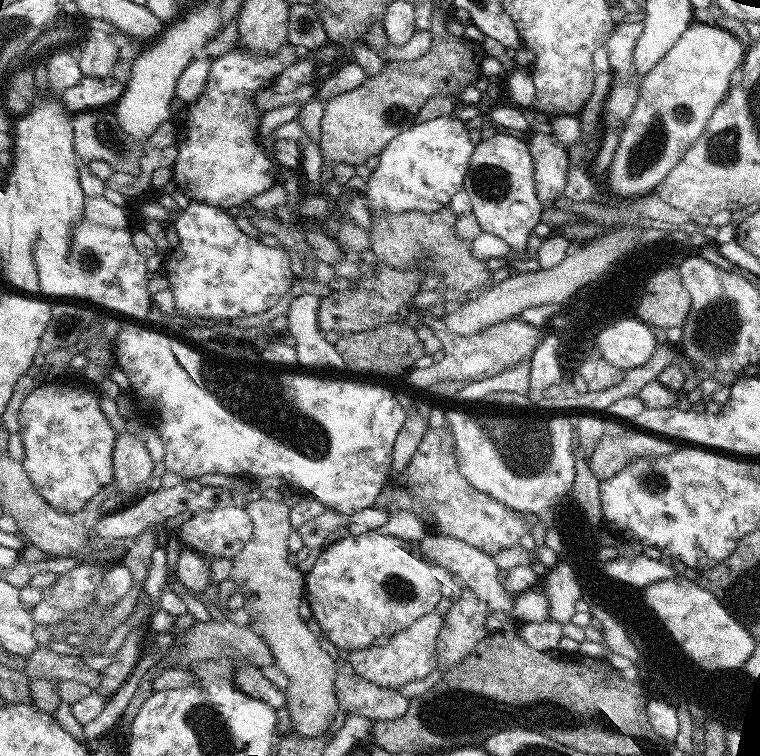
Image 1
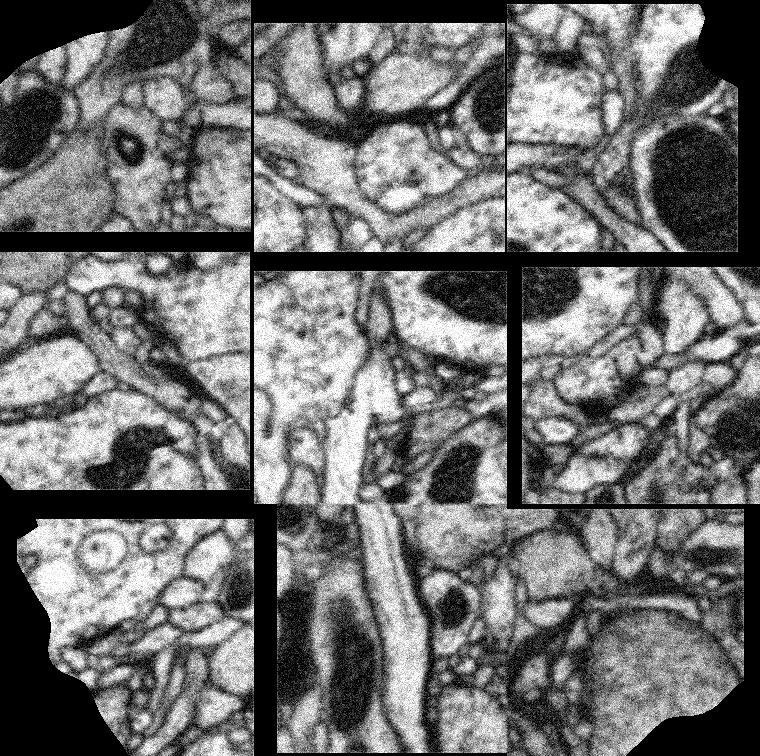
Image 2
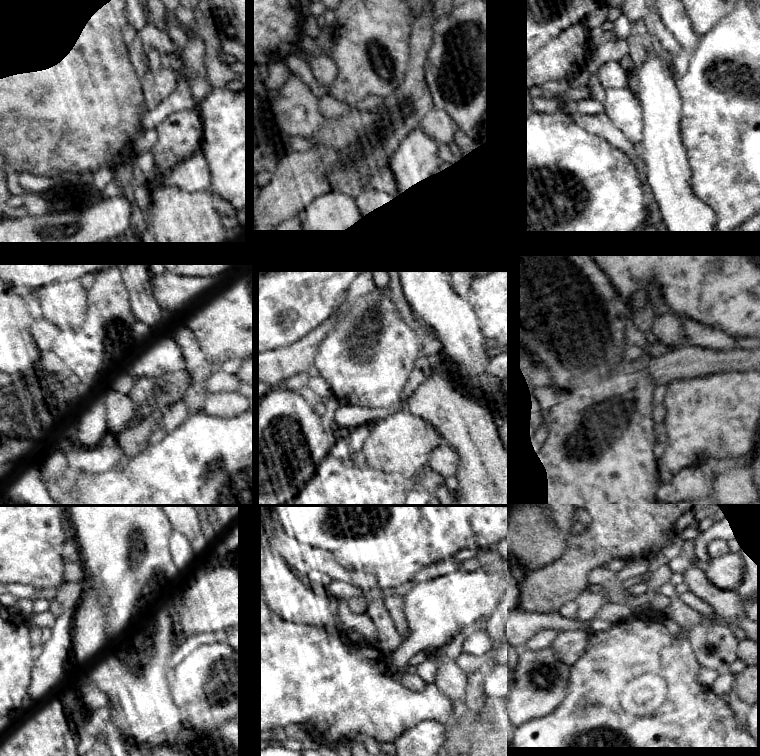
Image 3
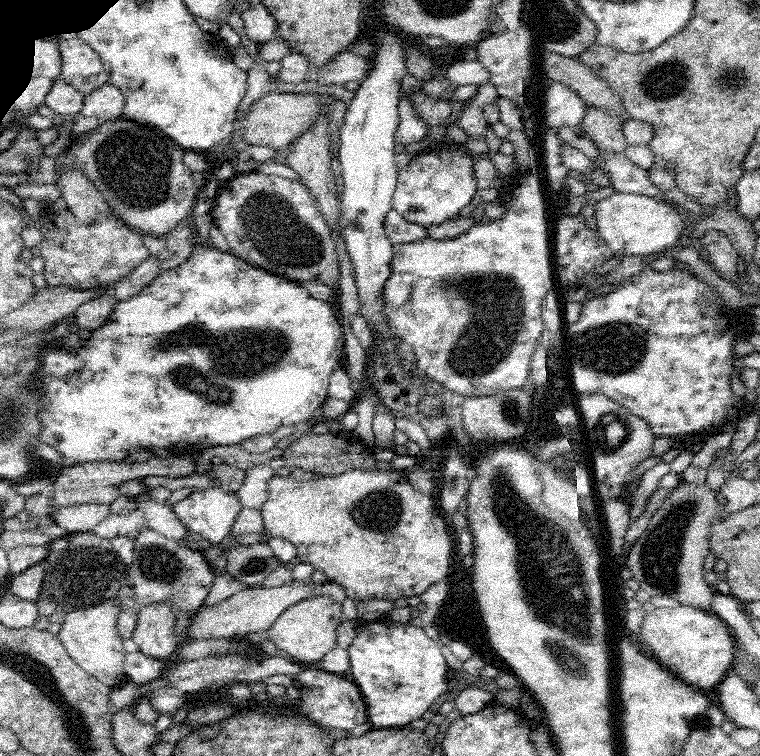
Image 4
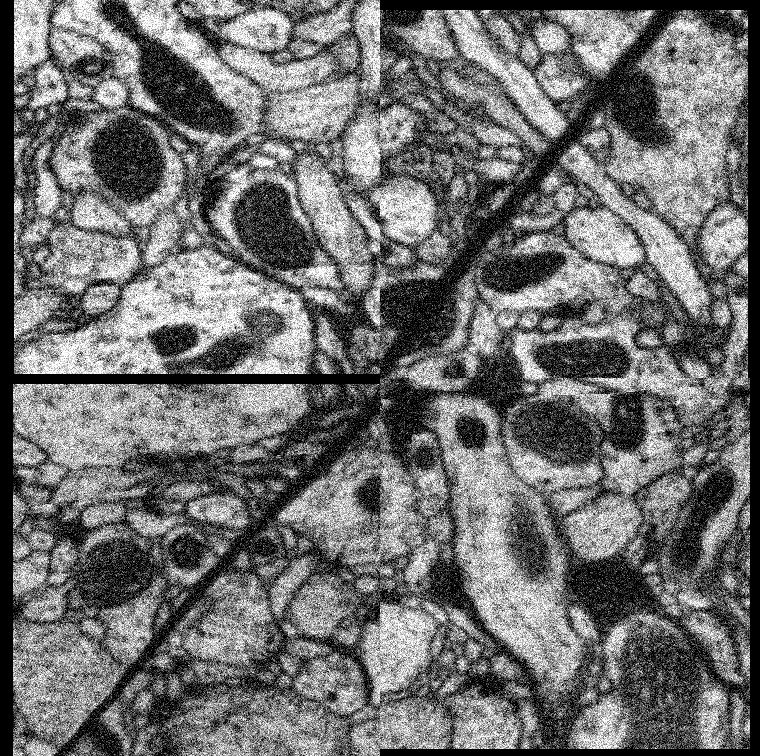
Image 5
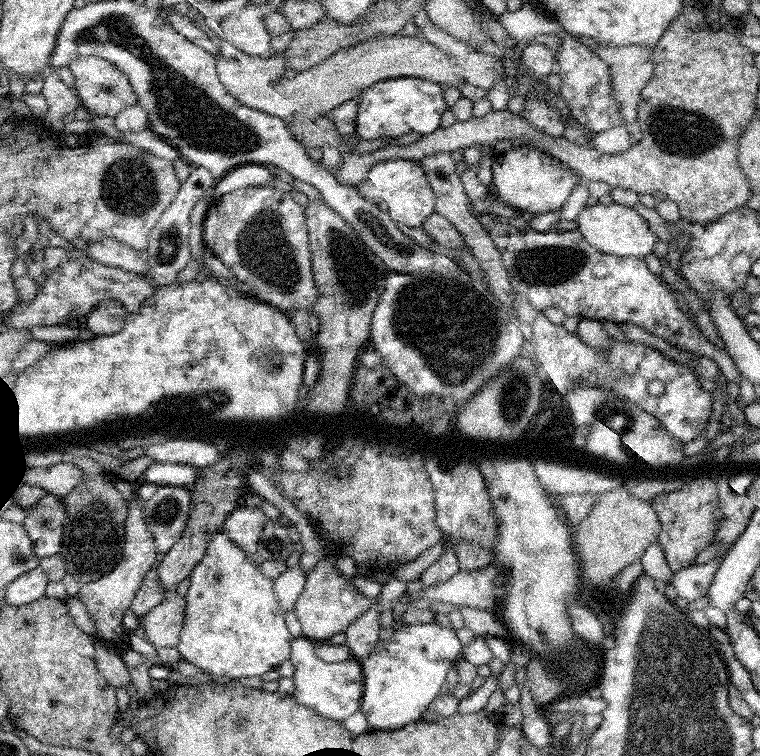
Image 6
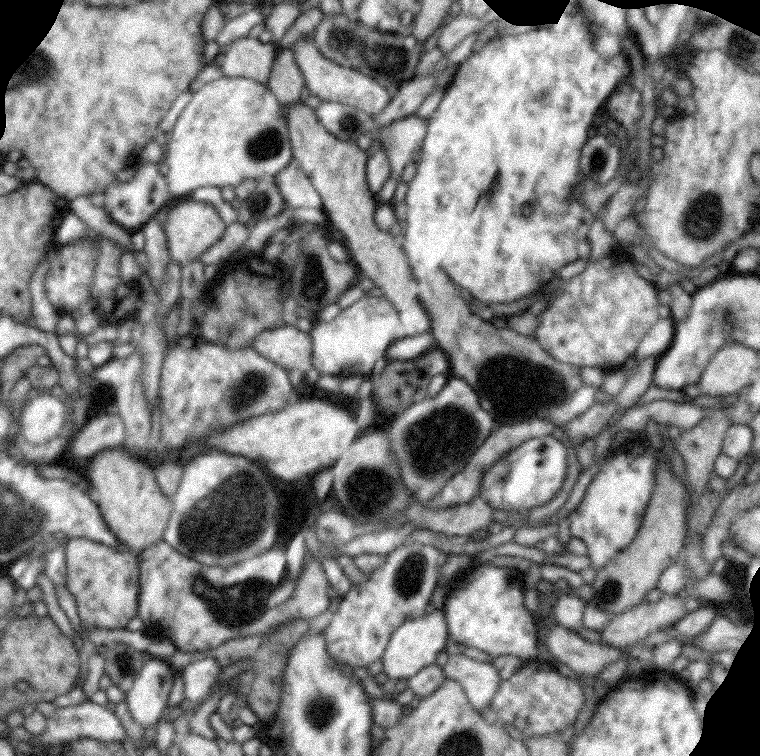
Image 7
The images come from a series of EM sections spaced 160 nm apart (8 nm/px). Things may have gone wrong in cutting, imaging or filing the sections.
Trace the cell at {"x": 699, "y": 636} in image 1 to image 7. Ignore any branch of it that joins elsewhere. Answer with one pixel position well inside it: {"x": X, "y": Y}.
{"x": 415, "y": 644}

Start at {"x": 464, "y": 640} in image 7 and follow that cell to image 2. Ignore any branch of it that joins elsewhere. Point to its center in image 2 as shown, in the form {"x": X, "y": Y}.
{"x": 296, "y": 336}

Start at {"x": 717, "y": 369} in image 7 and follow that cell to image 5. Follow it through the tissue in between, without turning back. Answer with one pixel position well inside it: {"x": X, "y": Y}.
{"x": 298, "y": 75}

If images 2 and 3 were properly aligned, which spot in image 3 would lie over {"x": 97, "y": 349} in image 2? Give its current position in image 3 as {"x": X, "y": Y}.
{"x": 418, "y": 621}

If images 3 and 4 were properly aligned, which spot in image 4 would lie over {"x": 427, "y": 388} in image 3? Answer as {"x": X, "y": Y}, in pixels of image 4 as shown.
{"x": 309, "y": 152}

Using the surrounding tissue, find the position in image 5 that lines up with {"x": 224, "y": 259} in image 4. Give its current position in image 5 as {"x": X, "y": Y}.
{"x": 222, "y": 253}

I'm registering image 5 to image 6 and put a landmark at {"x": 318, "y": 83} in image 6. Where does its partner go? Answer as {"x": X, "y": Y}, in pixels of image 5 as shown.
{"x": 343, "y": 93}

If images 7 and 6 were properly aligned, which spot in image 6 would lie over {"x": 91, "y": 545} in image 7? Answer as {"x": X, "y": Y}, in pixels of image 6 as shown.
{"x": 659, "y": 557}

